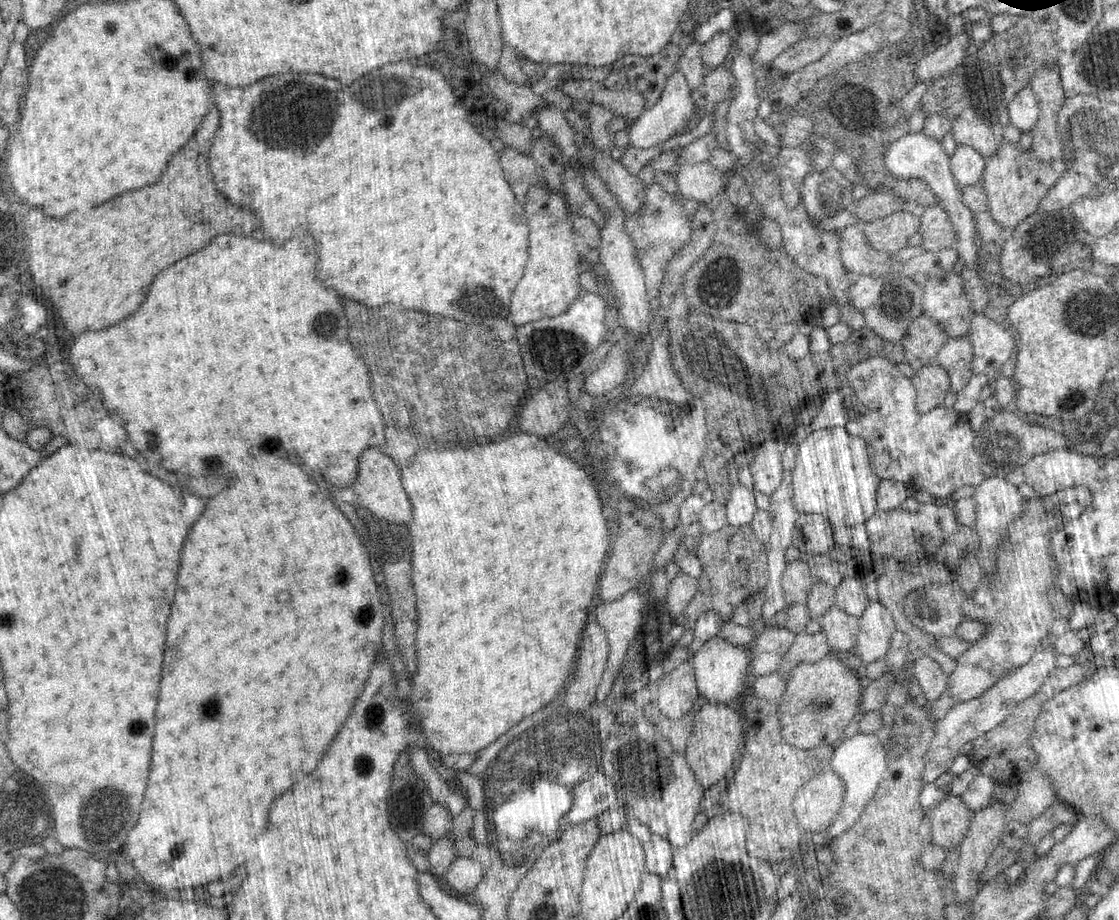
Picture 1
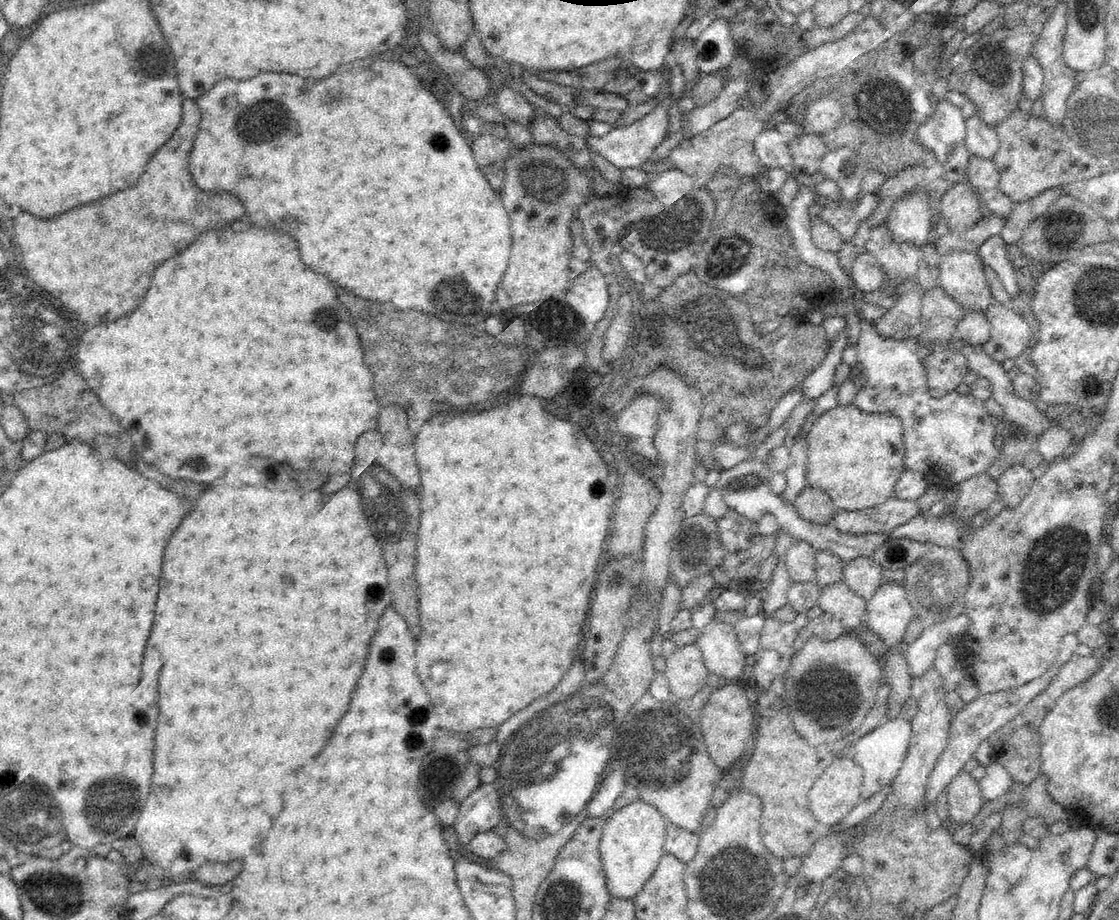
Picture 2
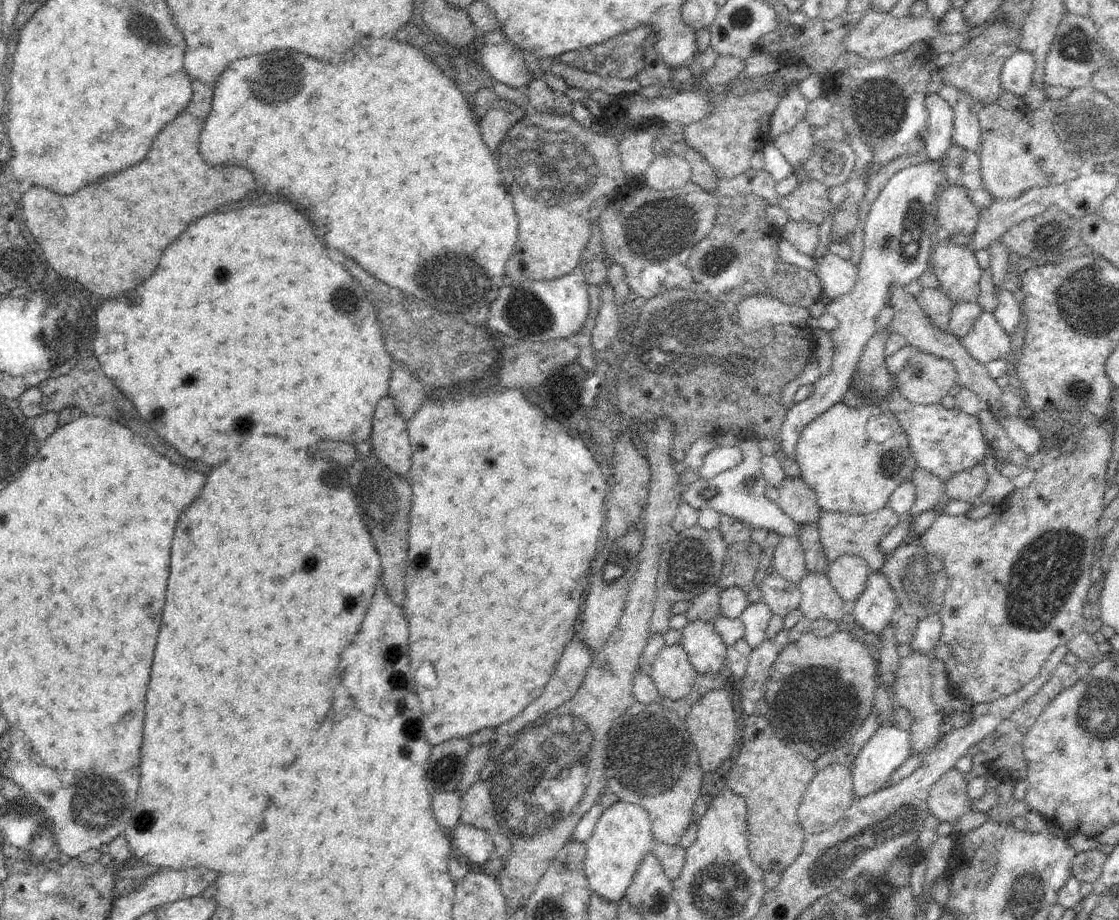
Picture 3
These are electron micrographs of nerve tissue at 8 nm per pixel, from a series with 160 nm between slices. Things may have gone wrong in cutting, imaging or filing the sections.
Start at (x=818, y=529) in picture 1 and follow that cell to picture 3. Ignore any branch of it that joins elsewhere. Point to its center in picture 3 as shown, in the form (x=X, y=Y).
(x=798, y=500)

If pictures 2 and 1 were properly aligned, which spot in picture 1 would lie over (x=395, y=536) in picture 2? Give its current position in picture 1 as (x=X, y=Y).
(x=391, y=545)

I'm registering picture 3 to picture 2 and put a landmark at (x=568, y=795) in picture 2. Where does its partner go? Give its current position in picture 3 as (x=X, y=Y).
(x=556, y=805)

